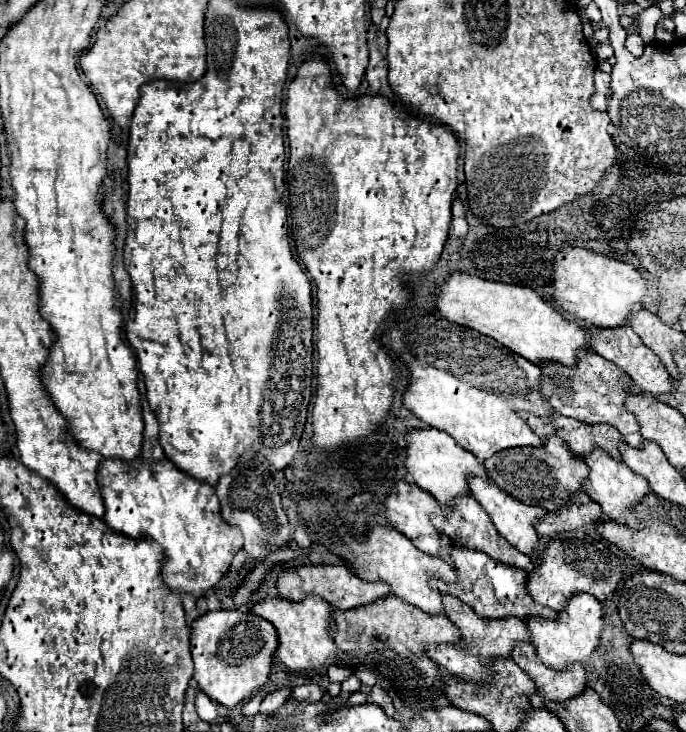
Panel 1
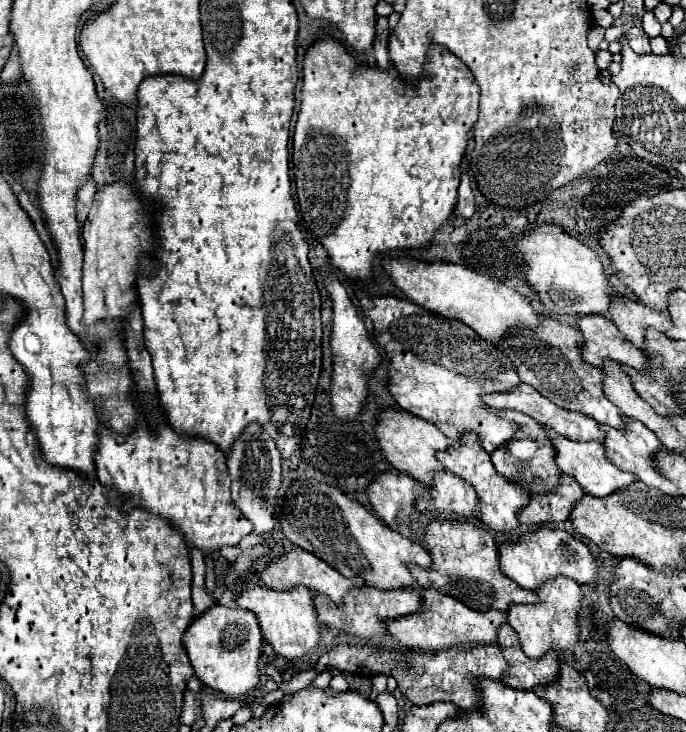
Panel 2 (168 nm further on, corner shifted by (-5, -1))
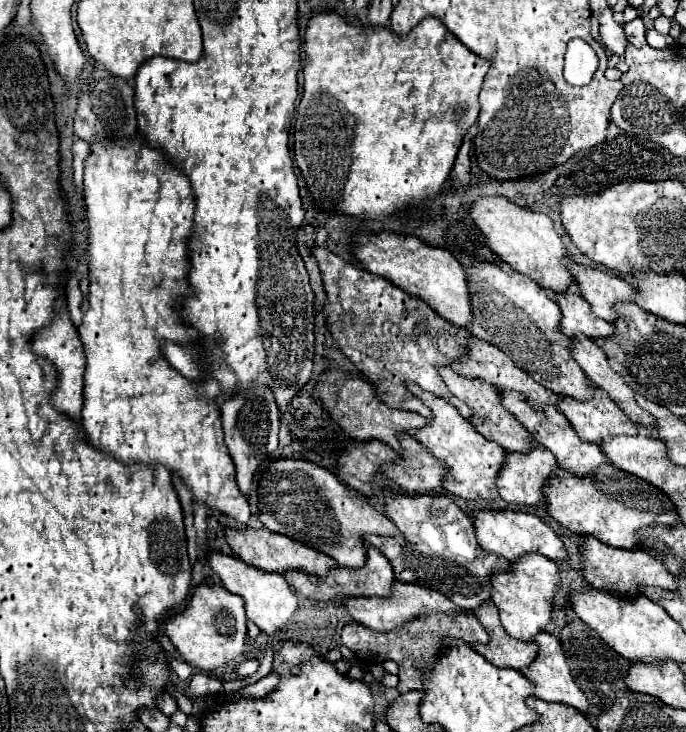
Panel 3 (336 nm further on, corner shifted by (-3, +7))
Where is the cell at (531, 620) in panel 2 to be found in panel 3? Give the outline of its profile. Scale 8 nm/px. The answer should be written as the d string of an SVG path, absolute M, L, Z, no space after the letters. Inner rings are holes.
M524 555L512 563L512 571L496 571L492 575L492 601L498 609L502 627L514 639L532 641L536 633L546 631L552 613L552 597L560 581L560 569L556 563L544 559L542 555Z

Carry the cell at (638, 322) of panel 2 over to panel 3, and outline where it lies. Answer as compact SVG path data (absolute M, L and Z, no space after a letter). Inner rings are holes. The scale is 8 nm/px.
M568 261L566 267L572 271L572 279L580 289L580 295L588 301L594 315L614 323L614 303L618 301L634 301L636 291L626 281L614 273L604 273L596 267L584 267L576 261Z

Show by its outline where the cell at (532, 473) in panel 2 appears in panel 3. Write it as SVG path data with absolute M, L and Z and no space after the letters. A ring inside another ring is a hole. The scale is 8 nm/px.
M440 367L440 377L444 377L444 383L446 383L448 391L452 395L456 395L458 399L462 399L472 409L470 423L476 427L478 433L482 433L486 439L496 441L506 451L524 453L524 451L528 451L532 447L534 437L528 435L528 431L500 405L500 397L498 397L498 393L496 393L496 389L492 385L484 383L482 379L472 379L472 377L456 375L456 371L452 371L450 367Z

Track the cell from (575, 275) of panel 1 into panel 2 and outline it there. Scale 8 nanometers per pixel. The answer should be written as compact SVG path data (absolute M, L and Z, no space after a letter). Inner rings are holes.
M542 225L526 235L518 235L516 247L528 263L526 279L538 293L540 303L554 315L608 315L614 299L610 277L604 273L596 251L570 237L556 225Z

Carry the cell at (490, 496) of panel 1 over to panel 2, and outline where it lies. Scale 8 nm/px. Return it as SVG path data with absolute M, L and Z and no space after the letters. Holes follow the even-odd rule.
M466 435L458 445L450 445L448 451L438 453L440 463L452 471L456 477L468 481L476 493L478 493L478 519L482 523L486 523L490 529L494 531L504 531L504 533L514 533L520 523L518 523L518 513L530 503L530 495L526 491L522 491L518 485L510 483L508 479L504 479L502 475L496 473L490 455L486 451L482 451L478 439L474 435Z

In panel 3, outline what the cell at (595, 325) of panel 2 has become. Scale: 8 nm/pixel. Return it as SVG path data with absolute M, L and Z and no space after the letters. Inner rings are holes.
M556 293L556 303L560 307L562 319L560 319L560 331L566 337L574 335L586 335L590 339L594 337L608 337L614 333L614 327L606 323L604 319L596 317L588 303L578 293Z

